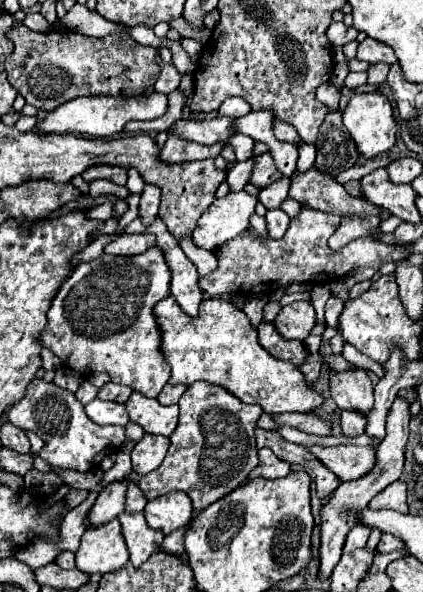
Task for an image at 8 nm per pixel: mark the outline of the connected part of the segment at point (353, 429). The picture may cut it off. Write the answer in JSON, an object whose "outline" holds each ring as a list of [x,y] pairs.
{"outline":[[[342,412],[342,432],[346,438],[356,438],[364,434],[366,430],[366,418],[358,416],[358,412]]]}

